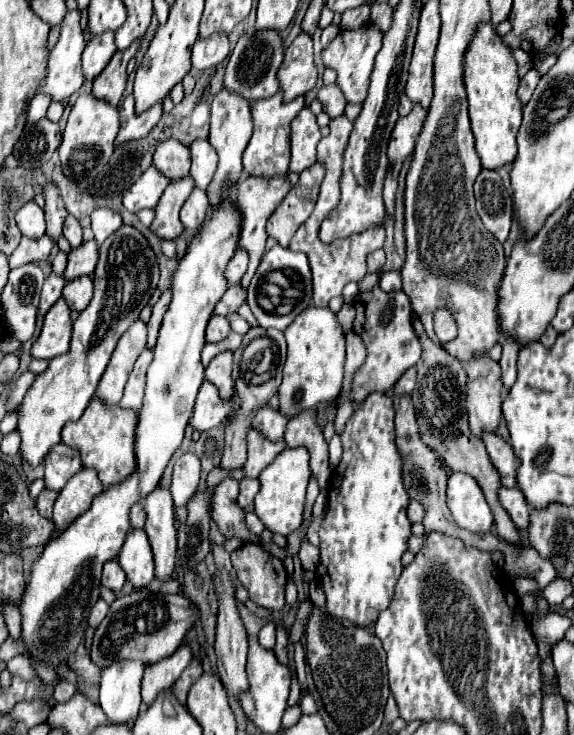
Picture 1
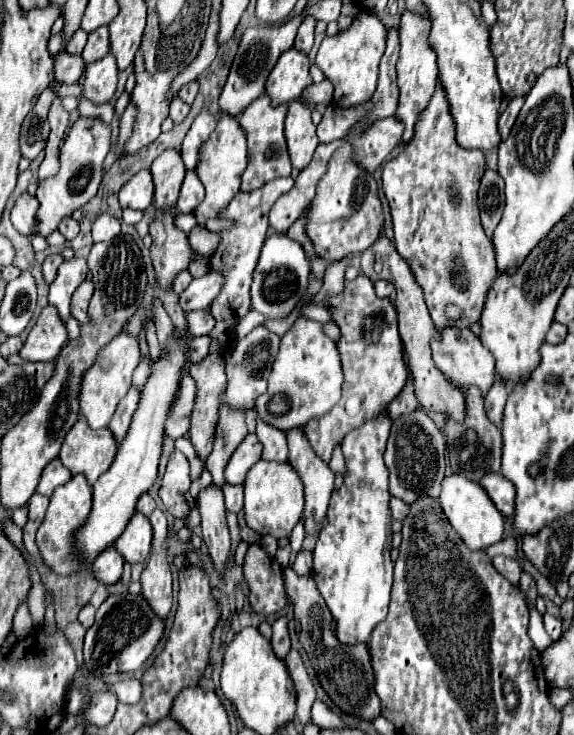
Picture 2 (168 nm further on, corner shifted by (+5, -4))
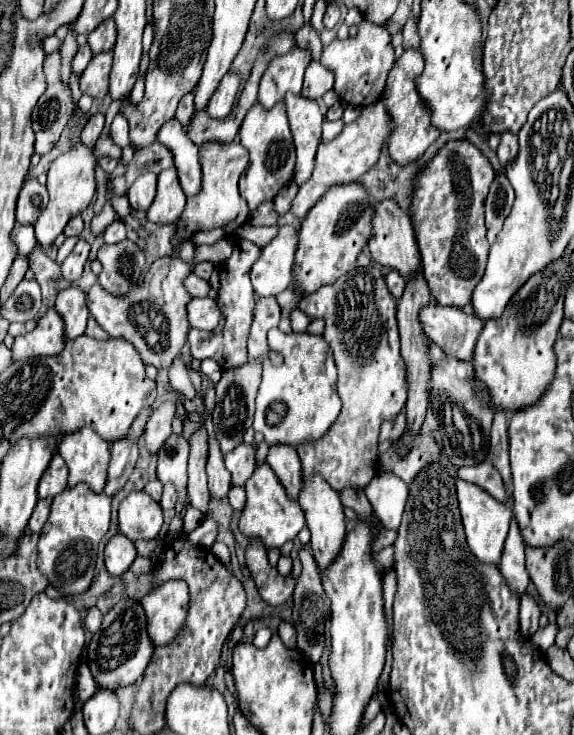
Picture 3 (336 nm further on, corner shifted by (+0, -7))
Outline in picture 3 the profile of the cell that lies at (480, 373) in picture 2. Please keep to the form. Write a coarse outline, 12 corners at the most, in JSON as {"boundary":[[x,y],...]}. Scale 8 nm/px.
{"boundary":[[428,303],[420,325],[446,355],[472,361],[484,323]]}

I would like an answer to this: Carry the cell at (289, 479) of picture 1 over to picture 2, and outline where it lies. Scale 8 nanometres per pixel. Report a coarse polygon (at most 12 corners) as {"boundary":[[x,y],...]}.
{"boundary":[[283,462],[245,480],[245,520],[287,538],[303,512],[303,482]]}

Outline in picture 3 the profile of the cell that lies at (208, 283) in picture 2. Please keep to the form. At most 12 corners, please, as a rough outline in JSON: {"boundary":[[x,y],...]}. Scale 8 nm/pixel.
{"boundary":[[190,273],[184,287],[192,297],[208,295],[208,281]]}

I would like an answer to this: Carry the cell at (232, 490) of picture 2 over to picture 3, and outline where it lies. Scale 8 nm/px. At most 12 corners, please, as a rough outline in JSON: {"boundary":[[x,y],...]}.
{"boundary":[[230,487],[228,503],[242,511],[246,503],[244,487]]}

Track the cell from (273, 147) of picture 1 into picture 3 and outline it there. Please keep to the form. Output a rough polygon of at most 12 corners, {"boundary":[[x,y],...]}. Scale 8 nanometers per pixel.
{"boundary":[[260,103],[238,135],[250,153],[240,193],[254,211],[292,181],[284,103]]}

